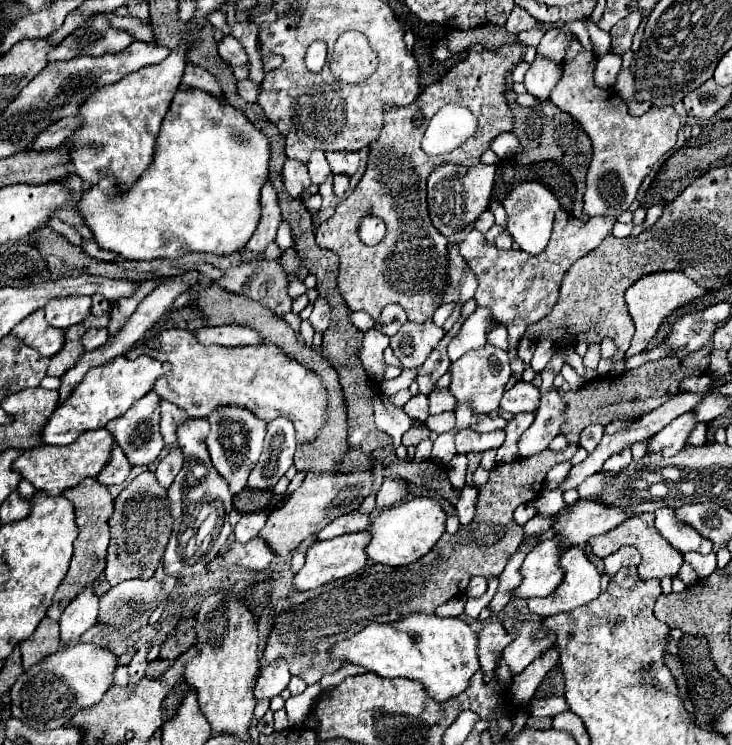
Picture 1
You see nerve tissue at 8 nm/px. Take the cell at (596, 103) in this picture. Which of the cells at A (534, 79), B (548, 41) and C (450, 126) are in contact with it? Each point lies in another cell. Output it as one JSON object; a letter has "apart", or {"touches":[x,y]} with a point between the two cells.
{"A":{"touches":[558,81]},"B":{"touches":[567,50]},"C":"apart"}

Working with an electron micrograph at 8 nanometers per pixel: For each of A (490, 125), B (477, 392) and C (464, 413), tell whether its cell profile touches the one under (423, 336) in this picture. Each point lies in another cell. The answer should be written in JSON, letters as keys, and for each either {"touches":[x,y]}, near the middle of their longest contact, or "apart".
{"A":{"touches":[419,322]},"B":"apart","C":"apart"}

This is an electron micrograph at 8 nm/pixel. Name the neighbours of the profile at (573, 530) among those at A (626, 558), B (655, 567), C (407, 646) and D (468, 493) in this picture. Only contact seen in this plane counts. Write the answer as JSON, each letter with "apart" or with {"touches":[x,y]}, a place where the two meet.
{"A":"apart","B":{"touches":[611,529]},"C":"apart","D":"apart"}

